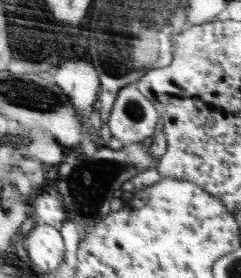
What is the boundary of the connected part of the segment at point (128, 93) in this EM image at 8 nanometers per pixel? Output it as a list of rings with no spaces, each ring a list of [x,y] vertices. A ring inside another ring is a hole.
[[[133,83],[120,92],[112,115],[109,123],[111,133],[129,146],[156,133],[161,112],[139,85]]]

